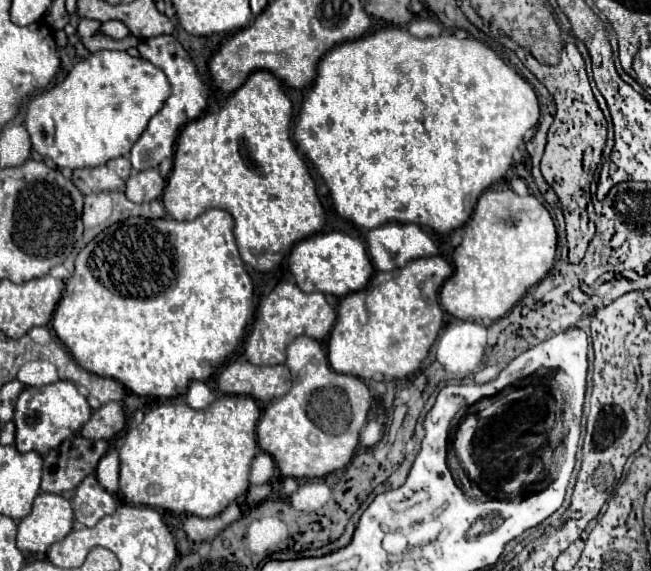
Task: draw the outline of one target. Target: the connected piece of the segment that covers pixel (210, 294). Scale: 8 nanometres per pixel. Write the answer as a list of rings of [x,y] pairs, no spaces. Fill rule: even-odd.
[[[211,208],[205,210],[201,216],[197,216],[193,222],[177,222],[171,216],[151,220],[151,218],[125,218],[121,222],[111,224],[101,234],[97,234],[79,254],[75,260],[75,272],[65,282],[63,296],[53,312],[51,328],[55,330],[57,338],[67,346],[67,350],[73,354],[73,358],[83,366],[85,370],[91,370],[93,374],[115,378],[125,388],[135,392],[137,396],[153,396],[153,398],[175,398],[183,396],[187,392],[189,382],[193,380],[207,380],[221,364],[223,360],[235,350],[239,344],[247,320],[253,314],[253,282],[245,270],[245,264],[239,256],[235,238],[233,238],[233,218],[229,212]]]

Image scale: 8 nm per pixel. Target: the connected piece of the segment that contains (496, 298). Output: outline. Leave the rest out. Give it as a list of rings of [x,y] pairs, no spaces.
[[[487,190],[479,196],[477,206],[463,226],[463,240],[453,250],[453,276],[441,286],[439,302],[455,318],[461,320],[499,320],[505,316],[521,296],[537,282],[541,282],[555,262],[557,232],[545,206],[535,196],[517,196],[513,190]]]

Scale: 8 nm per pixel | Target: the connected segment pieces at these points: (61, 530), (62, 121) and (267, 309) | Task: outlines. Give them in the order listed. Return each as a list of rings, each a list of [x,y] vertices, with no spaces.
[[[39,494],[33,502],[33,510],[19,522],[17,548],[23,552],[45,552],[51,544],[63,540],[73,528],[73,508],[61,494]]]
[[[115,50],[95,52],[89,58],[77,62],[63,82],[35,96],[29,102],[25,114],[25,128],[31,136],[31,148],[41,158],[51,160],[59,168],[77,170],[87,166],[103,166],[107,160],[129,154],[131,146],[145,130],[149,118],[159,112],[159,106],[163,106],[169,92],[171,88],[167,76],[151,62],[143,58],[133,58],[127,52]]]
[[[281,282],[271,290],[271,294],[265,298],[265,304],[257,312],[253,330],[245,344],[245,356],[251,364],[263,364],[263,366],[283,364],[287,344],[291,344],[301,334],[315,340],[325,340],[333,328],[333,322],[335,322],[335,310],[327,304],[321,292],[307,294],[297,284]]]

